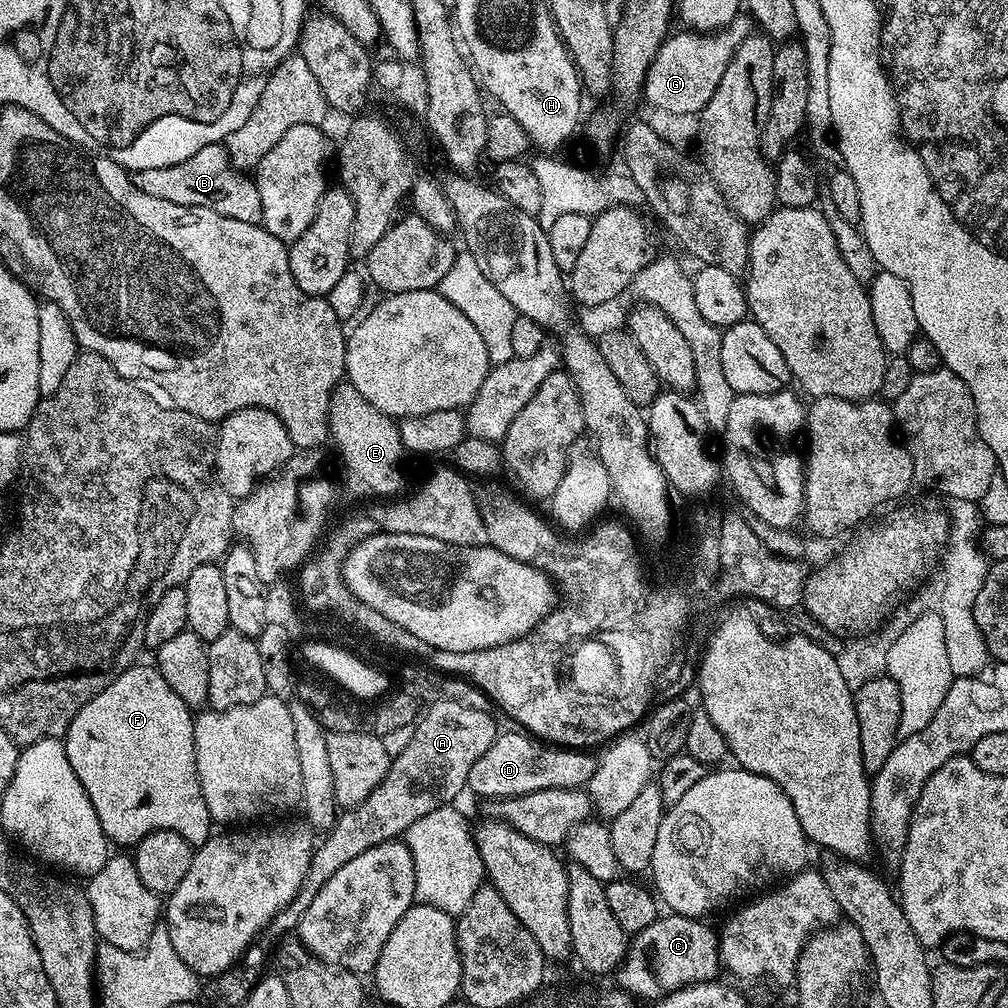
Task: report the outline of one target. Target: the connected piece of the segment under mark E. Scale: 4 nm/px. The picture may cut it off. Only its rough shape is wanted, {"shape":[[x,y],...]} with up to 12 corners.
{"shape":[[341,382],[328,428],[376,498],[401,491],[400,425]]}

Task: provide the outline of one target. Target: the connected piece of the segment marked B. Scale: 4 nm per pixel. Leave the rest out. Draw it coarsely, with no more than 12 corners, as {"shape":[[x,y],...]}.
{"shape":[[223,143],[137,172],[154,198],[260,224],[255,179]]}

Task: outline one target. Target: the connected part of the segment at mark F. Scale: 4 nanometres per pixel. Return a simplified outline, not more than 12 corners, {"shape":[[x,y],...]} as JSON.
{"shape":[[143,662],[62,739],[113,845],[214,821],[193,709]]}

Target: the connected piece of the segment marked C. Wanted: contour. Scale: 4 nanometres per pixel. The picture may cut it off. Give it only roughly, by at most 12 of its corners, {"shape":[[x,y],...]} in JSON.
{"shape":[[657,915],[631,937],[619,991],[655,1002],[722,972],[718,932]]}

